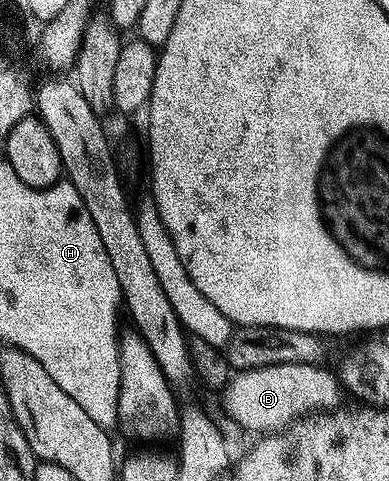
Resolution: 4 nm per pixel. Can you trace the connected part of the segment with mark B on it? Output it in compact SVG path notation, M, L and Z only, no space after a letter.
M282 363L237 372L222 389L224 409L234 424L249 429L255 435L278 433L309 413L335 411L342 405L342 386L339 376L324 368L320 365Z

